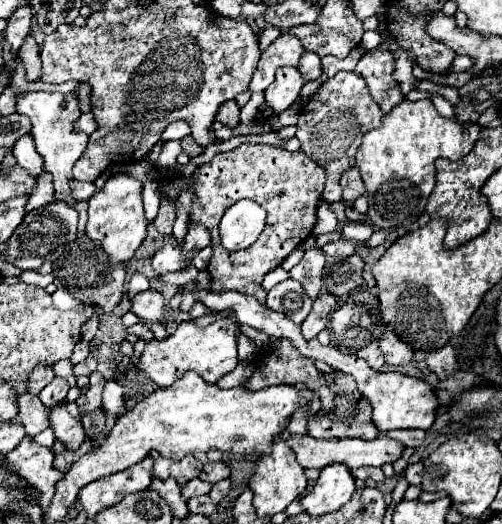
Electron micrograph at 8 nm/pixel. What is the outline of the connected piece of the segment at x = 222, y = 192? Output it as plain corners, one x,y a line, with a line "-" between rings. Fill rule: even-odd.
245,142
231,152
215,154
211,162
197,166
191,178
185,178
183,174
177,174
177,172
169,176
161,176
159,168
145,160
109,168
111,176
129,174
137,178
141,184
145,184
149,172
155,172
157,182
165,182
165,196
171,198
173,202
179,198
183,190
187,190
187,186
193,188
193,194
197,198
193,198
189,222
203,224
211,232
213,256
209,258
209,264
207,264
207,272
211,276
211,290
245,292
261,300
261,304
265,304
265,298
267,298
267,292
261,286
263,276
273,268
277,268
305,238
311,236
317,224
317,208
321,202
321,192
327,180
325,170
319,164
315,164
309,156
305,156
305,152
301,150
287,152
283,148
265,146
257,142
-
241,198
251,198
259,202
267,210
267,224
255,244
251,244
245,250
229,252
221,246
219,222
225,210

